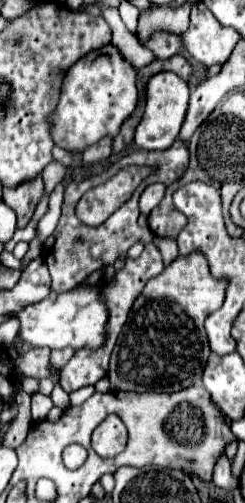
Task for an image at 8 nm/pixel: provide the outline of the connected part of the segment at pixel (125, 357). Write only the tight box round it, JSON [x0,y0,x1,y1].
[108,251,228,393]

